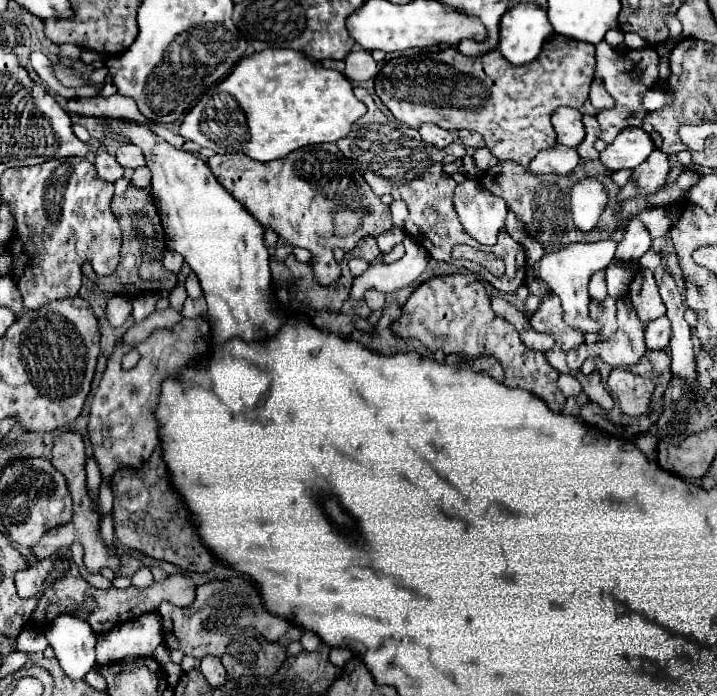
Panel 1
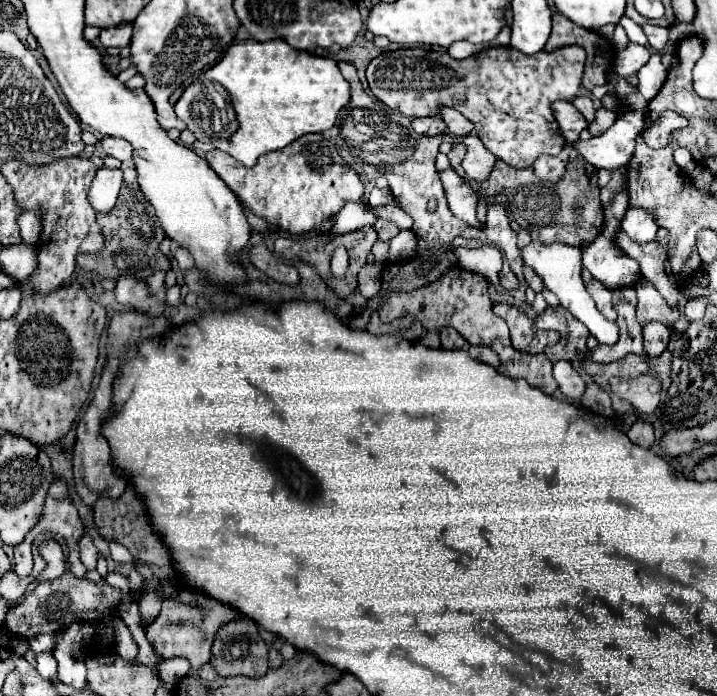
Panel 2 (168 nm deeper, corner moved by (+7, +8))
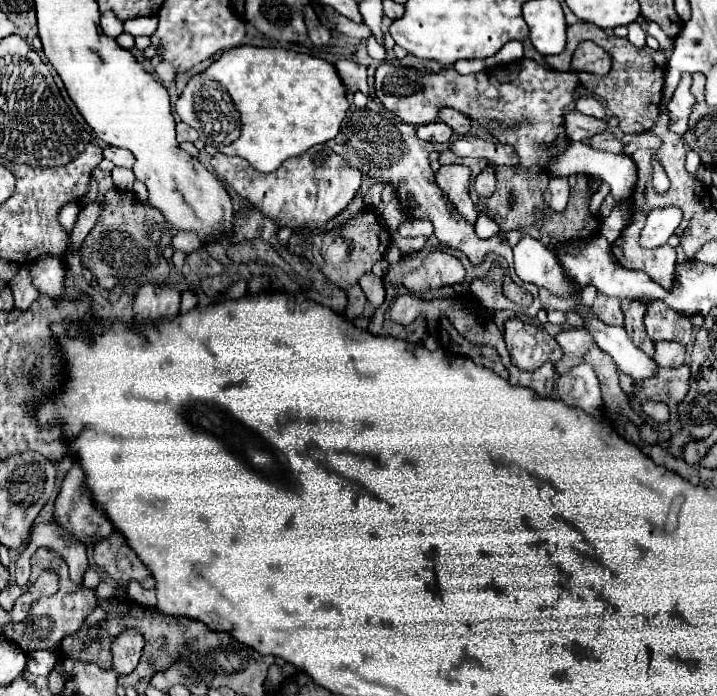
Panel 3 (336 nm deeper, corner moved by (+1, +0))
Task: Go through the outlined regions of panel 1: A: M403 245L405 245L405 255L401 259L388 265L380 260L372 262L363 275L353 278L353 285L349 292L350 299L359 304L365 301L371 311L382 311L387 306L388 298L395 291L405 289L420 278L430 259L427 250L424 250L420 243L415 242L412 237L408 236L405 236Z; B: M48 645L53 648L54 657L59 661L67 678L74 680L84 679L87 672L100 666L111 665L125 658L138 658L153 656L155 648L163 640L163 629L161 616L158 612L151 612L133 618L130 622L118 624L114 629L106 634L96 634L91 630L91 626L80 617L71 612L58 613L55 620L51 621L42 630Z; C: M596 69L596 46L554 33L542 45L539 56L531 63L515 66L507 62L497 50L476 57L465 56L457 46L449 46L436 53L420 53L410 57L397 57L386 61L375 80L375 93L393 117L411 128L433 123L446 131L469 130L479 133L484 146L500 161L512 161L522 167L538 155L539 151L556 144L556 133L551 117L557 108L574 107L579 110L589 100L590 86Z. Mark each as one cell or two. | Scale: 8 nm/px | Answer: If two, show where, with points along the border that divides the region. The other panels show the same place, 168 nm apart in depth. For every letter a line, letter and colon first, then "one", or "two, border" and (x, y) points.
A: two, border (387, 298), (380, 292), (369, 289), (364, 294), (364, 300)
B: two, border (98, 634), (95, 644), (95, 662), (97, 664)
C: one

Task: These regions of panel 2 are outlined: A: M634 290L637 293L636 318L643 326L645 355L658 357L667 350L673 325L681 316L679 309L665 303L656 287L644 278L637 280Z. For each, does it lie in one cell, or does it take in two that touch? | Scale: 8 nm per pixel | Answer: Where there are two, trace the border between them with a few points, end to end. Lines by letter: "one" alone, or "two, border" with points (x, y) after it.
A: two, border (643, 326), (648, 322), (658, 321), (672, 328)

